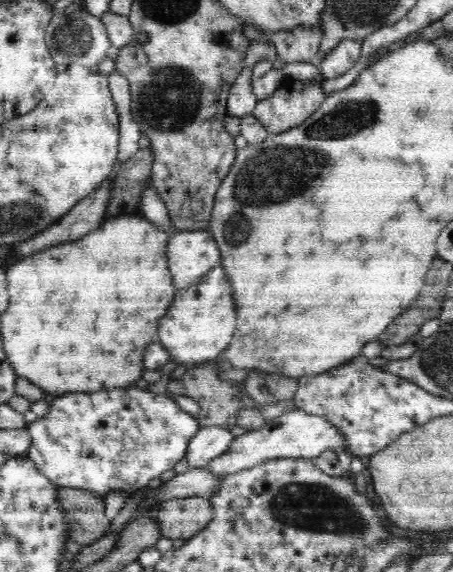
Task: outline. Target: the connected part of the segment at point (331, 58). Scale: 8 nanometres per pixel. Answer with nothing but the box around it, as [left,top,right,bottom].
[319,40,362,80]

